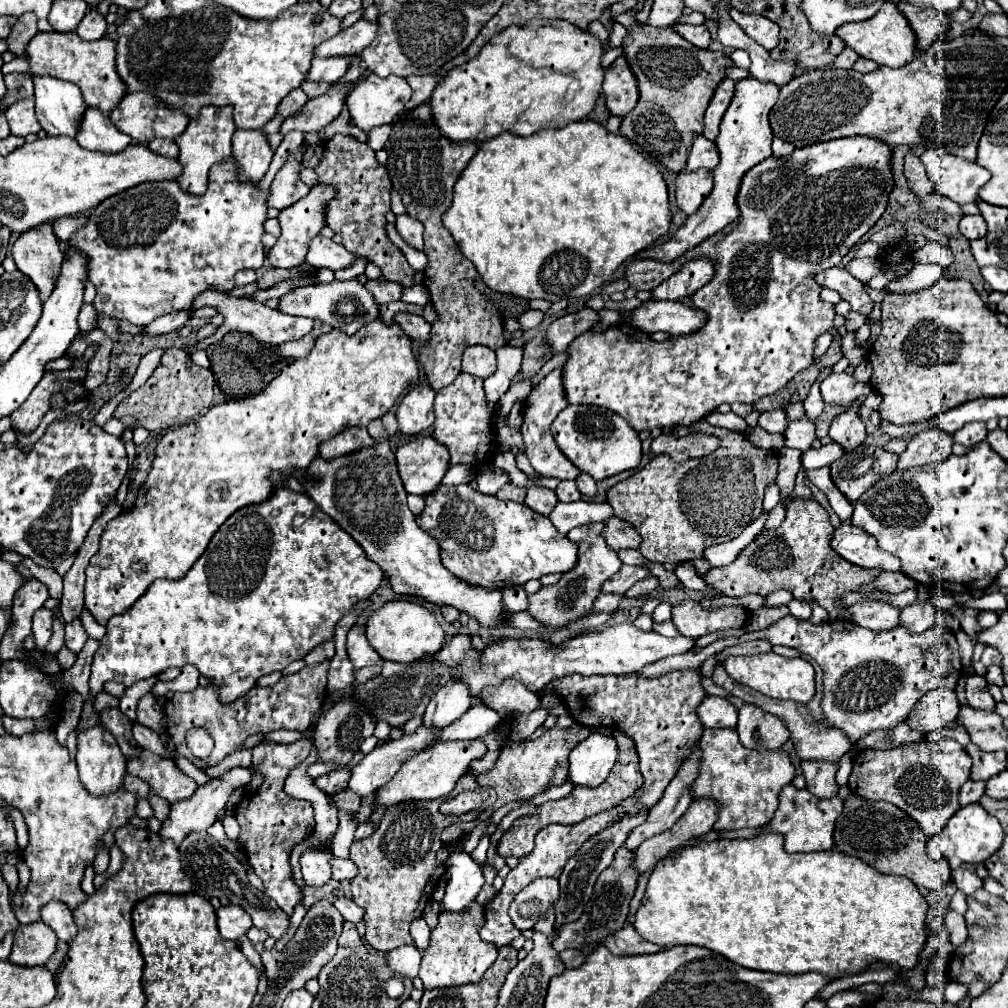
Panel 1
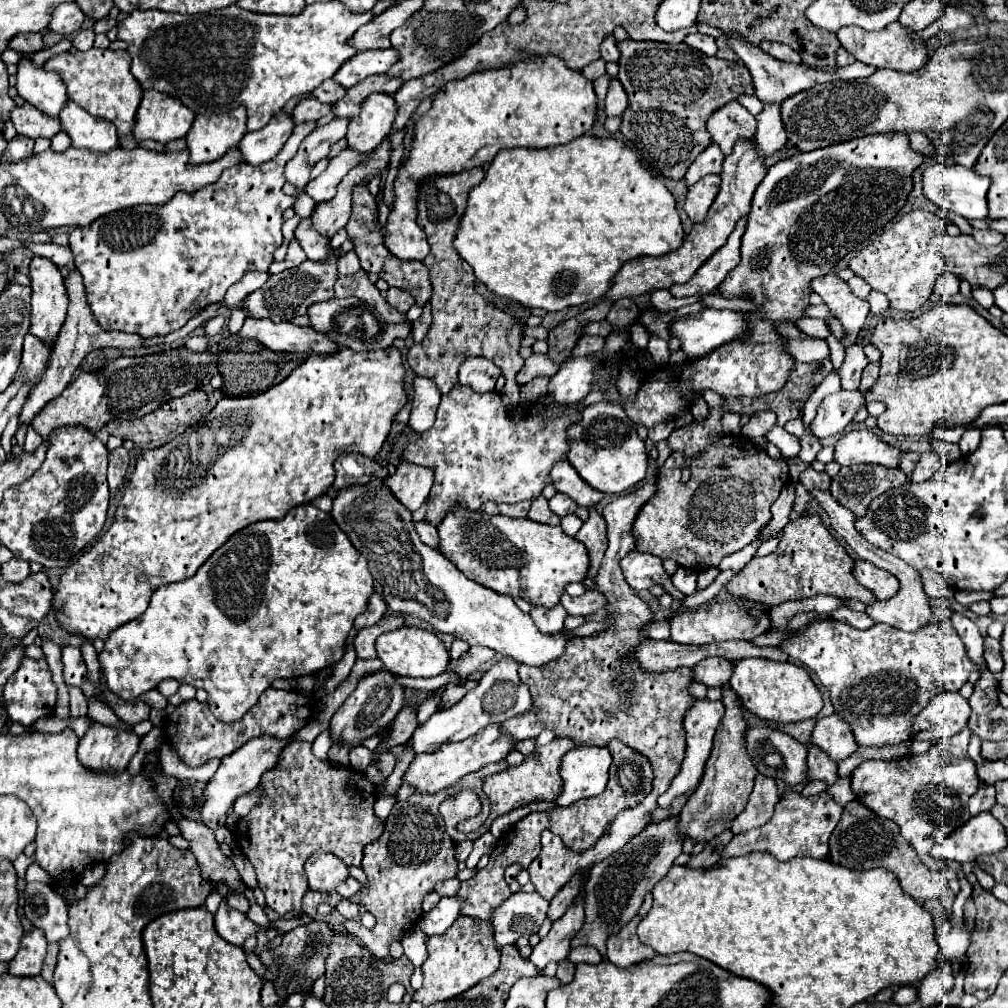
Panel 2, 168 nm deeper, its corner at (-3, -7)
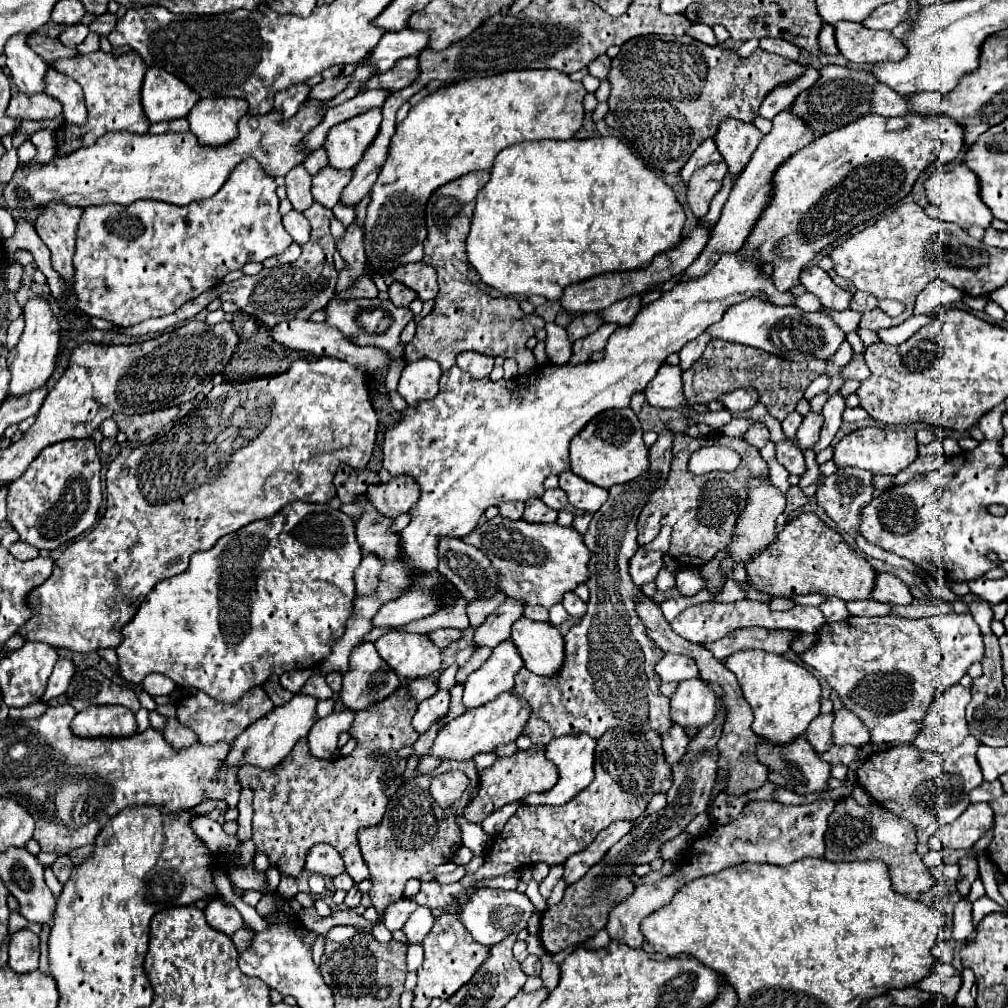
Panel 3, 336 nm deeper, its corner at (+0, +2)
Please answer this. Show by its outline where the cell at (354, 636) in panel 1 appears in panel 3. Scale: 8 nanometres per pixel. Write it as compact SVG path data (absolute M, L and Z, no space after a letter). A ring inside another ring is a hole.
M416 590L410 594L402 594L392 602L386 602L372 618L372 624L376 628L398 628L412 620L430 616L438 608L440 608L440 596Z

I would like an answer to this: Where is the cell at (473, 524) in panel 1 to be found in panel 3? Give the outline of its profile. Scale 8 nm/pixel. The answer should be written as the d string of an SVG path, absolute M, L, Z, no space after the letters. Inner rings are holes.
M498 514L492 520L480 522L476 530L472 530L472 534L466 534L462 540L470 546L476 546L490 558L492 568L496 568L498 572L500 590L506 596L516 598L524 604L540 604L550 608L562 600L564 592L574 590L580 582L586 582L588 578L590 554L582 542L582 534L574 528L524 520L508 522ZM522 582L530 582L534 586L534 592L530 596L522 592Z

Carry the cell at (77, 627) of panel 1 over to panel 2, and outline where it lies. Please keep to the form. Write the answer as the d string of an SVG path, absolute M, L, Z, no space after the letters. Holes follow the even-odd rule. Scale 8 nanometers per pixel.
M63 647L61 649L61 661L63 661L63 679L65 685L75 685L79 687L85 677L87 677L87 669L81 657L81 651L77 647Z

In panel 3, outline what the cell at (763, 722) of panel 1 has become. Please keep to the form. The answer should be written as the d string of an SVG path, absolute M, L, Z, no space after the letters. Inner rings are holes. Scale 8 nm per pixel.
M804 736L796 738L796 742L788 742L788 746L772 746L772 742L758 740L756 758L762 766L790 782L798 794L826 790L830 764L820 760Z

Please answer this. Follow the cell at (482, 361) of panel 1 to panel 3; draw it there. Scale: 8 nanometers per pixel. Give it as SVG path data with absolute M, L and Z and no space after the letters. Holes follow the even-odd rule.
M468 352L468 354L460 354L456 364L460 370L470 372L474 378L484 378L492 372L494 358L484 356L484 354L476 354L476 352Z

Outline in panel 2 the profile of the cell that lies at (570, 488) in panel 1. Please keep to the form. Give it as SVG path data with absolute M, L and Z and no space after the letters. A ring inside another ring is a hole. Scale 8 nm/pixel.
M557 493L555 497L551 497L551 499L549 499L549 509L551 509L555 515L565 517L565 515L569 515L569 513L575 513L577 503L575 503L573 499L569 499L567 495Z

